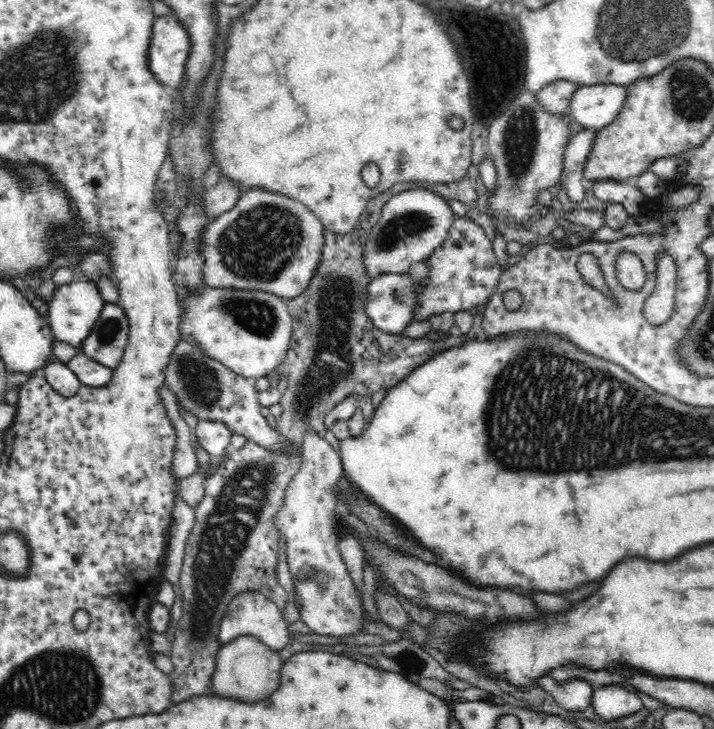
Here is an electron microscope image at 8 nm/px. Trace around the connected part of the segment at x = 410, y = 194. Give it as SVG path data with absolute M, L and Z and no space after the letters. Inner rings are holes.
M425 188L401 191L382 206L380 220L367 229L362 265L371 279L381 274L404 274L421 265L444 242L455 215L445 198Z

